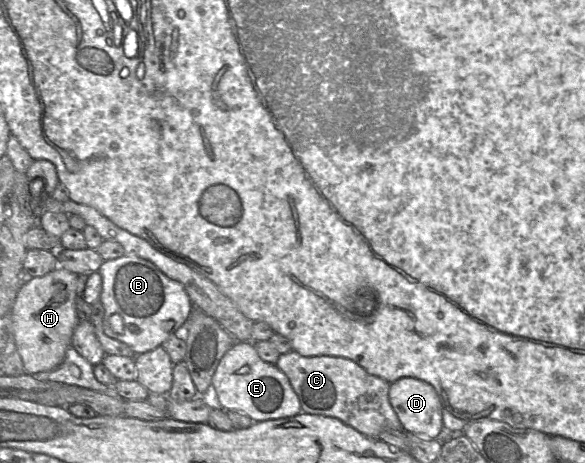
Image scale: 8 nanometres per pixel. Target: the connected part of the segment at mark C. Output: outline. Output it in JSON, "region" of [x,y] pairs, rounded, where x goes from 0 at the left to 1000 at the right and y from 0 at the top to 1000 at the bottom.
{"region":[[[497,756],[492,762],[479,765],[470,788],[492,814],[511,860],[518,890],[574,903],[621,940],[639,948],[646,948],[648,937],[658,927],[689,929],[665,866],[668,829],[653,816],[631,808],[609,782],[574,769],[516,769]]]}

